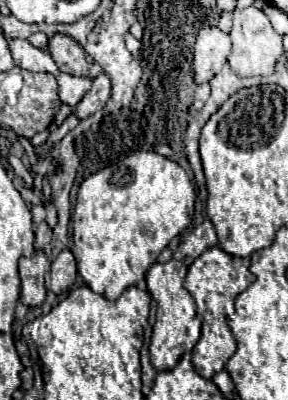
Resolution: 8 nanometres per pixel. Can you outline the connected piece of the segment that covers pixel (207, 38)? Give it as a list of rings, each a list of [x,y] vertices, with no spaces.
[[[201,27],[195,35],[193,47],[193,73],[197,83],[209,81],[227,63],[227,53],[231,51],[229,35],[219,27]]]

